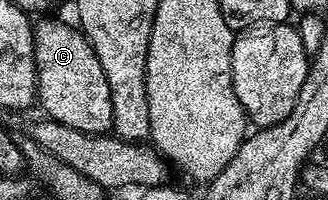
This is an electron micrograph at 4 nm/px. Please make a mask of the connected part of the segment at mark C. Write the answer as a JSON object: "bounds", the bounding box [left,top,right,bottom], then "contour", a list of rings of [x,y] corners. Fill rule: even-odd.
{"bounds":[32,20,114,136],"contour":[[[44,20],[35,25],[32,33],[32,46],[36,59],[36,98],[39,107],[44,107],[43,115],[49,120],[56,120],[74,130],[84,131],[88,135],[102,136],[112,132],[114,106],[110,102],[110,82],[98,62],[98,54],[90,46],[79,27],[63,24],[60,20]]]}

